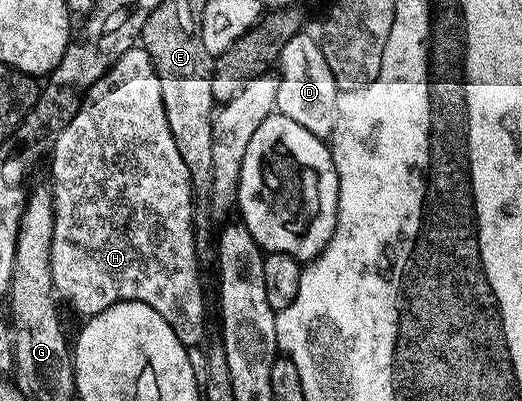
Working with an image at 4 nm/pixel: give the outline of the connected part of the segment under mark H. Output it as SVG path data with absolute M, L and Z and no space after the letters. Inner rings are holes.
M136 47L125 51L125 55L121 55L121 59L117 59L117 63L108 73L104 75L100 81L93 83L93 87L83 96L81 107L77 111L77 115L73 115L71 122L65 128L58 130L53 137L53 145L55 141L55 150L51 153L51 181L49 180L49 188L51 190L51 198L55 201L55 222L53 223L53 239L51 240L51 278L55 284L55 292L60 298L63 297L76 309L77 312L83 313L84 318L96 317L101 311L105 311L110 305L116 305L118 301L140 301L149 307L153 307L153 311L157 311L157 315L161 315L161 319L165 319L165 323L169 323L169 327L173 327L173 335L177 335L177 339L181 339L181 343L188 347L194 347L203 337L203 328L207 325L207 305L203 302L203 289L199 283L199 263L200 256L195 252L195 202L193 200L193 190L191 187L191 176L189 175L189 167L185 167L185 159L181 159L181 151L177 151L177 143L173 143L173 133L169 131L169 121L165 119L165 109L161 103L161 85L155 74L153 63L149 59L146 49Z

